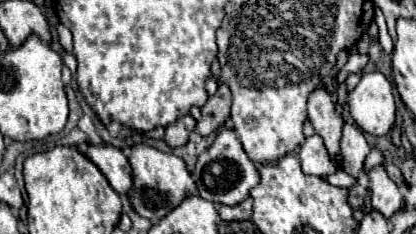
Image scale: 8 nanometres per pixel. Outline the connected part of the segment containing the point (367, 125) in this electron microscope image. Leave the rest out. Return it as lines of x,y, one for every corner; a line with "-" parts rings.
381,72
363,74
355,90
347,94
347,104
363,132
383,136
395,124
393,86

